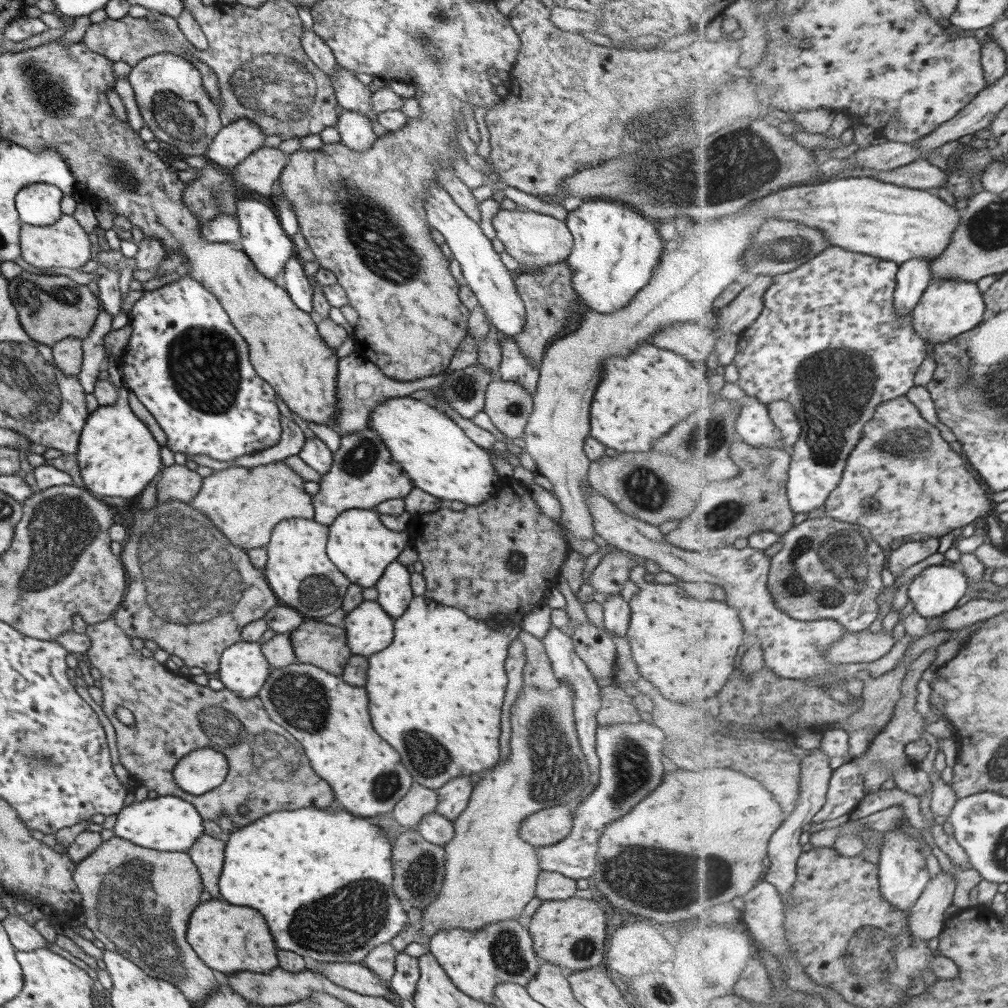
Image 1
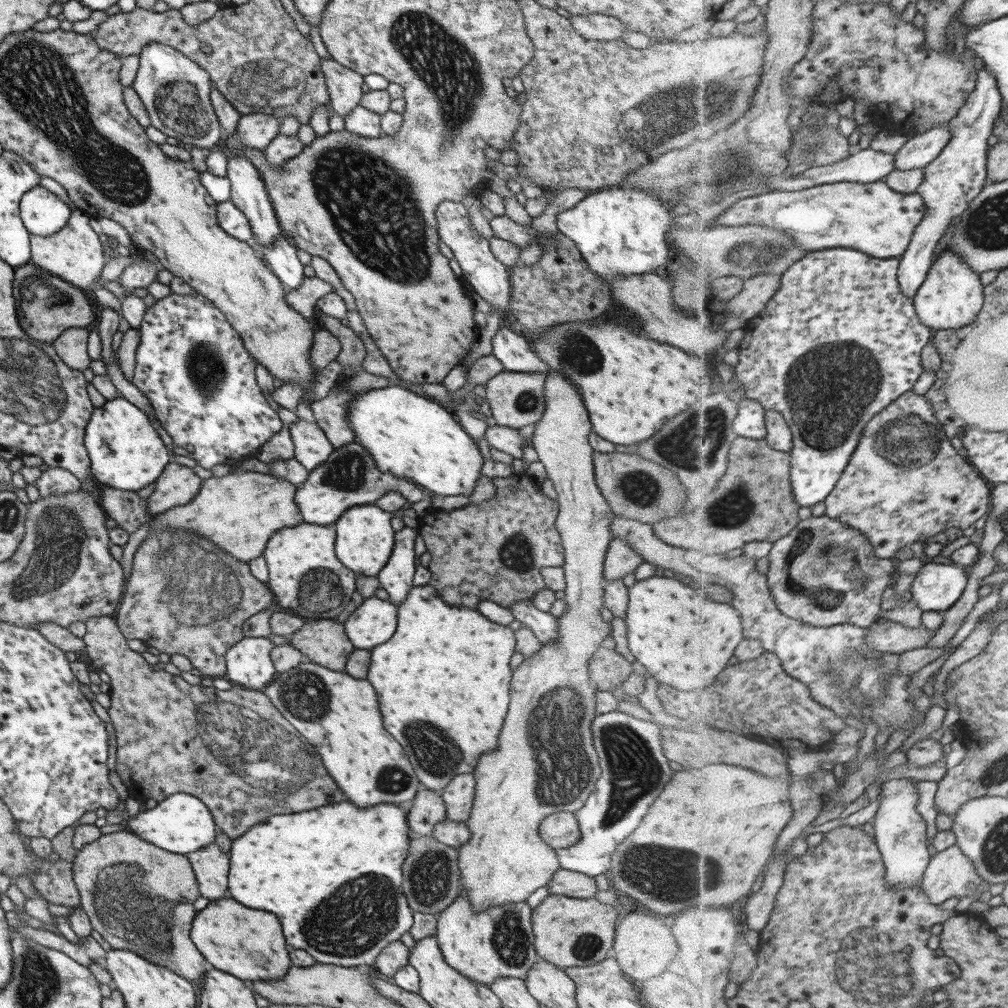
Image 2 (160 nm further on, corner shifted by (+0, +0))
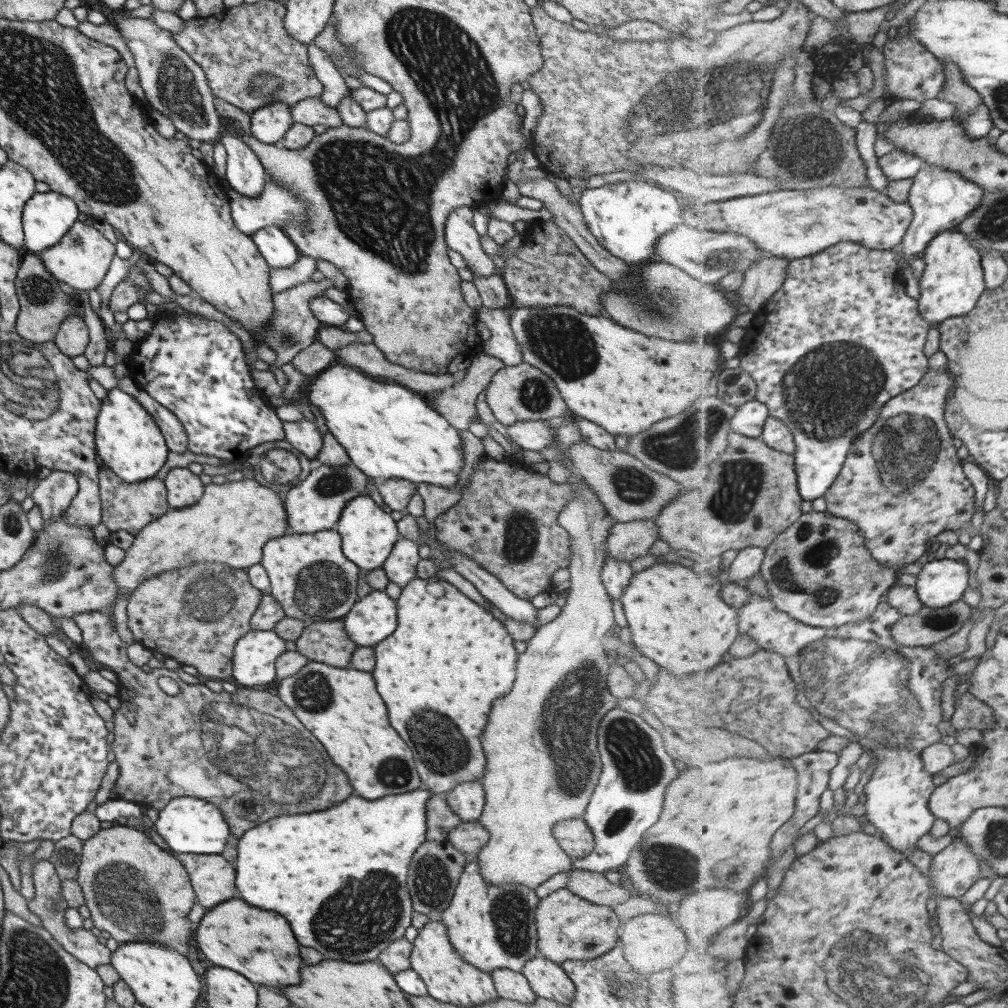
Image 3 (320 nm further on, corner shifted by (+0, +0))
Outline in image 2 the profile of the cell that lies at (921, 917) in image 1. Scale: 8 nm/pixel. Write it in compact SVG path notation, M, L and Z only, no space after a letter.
M956 845L938 852L932 857L922 880L921 890L923 890L923 894L927 894L933 904L939 905L951 898L975 896L975 890L979 888L979 884L984 879L978 874L975 864L965 855L962 848Z

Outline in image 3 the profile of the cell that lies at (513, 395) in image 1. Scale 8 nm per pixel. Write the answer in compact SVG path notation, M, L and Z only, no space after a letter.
M526 363L505 365L497 370L485 388L485 397L495 420L505 427L517 421L547 421L550 418L564 416L568 411L553 382L540 370Z

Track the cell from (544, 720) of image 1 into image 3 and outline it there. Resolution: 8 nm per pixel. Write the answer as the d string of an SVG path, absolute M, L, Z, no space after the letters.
M567 411L564 414L567 419L567 423L559 425L559 427L553 428L554 430L554 444L551 448L561 451L562 458L557 462L567 465L570 470L570 475L567 479L567 483L571 483L574 488L574 497L567 501L567 504L563 507L563 510L557 515L556 521L559 526L562 526L569 535L570 538L570 561L568 564L567 572L570 574L570 585L565 593L565 604L560 608L560 613L547 624L542 624L537 630L534 631L533 636L526 642L526 647L523 653L518 655L515 665L515 682L513 682L513 688L509 690L509 694L497 698L493 702L493 710L489 712L489 722L485 726L485 730L481 733L480 743L483 749L483 754L486 758L485 770L482 778L480 779L482 789L484 790L484 804L481 815L477 822L479 826L485 828L489 832L489 841L485 843L474 855L479 866L479 875L484 878L485 882L496 884L505 883L517 883L525 885L527 888L534 889L538 884L541 884L544 880L547 880L550 876L559 874L559 872L565 872L570 870L571 858L567 857L565 851L557 844L557 841L551 836L551 829L555 823L559 821L565 821L568 819L580 819L587 807L590 795L592 794L592 788L596 785L598 774L600 773L600 758L596 747L596 728L601 720L601 717L612 708L616 707L616 698L608 691L606 685L606 676L609 672L611 664L608 662L604 648L603 648L603 636L605 632L613 626L614 614L610 603L610 598L606 594L605 587L602 585L600 579L600 568L605 556L603 552L603 542L606 540L608 530L610 526L616 521L612 519L602 503L598 500L598 497L594 494L592 489L578 476L578 473L572 468L571 459L569 459L569 449L571 445L581 441L578 430L574 425L577 417L571 412Z

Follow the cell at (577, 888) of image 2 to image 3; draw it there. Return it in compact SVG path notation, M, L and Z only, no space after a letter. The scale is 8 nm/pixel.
M571 869L567 875L568 881L564 887L595 905L612 907L631 897L631 892L623 888L623 884L607 881L602 873Z

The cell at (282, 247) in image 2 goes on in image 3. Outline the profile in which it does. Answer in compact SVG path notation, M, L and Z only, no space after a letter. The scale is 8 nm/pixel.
M265 226L256 230L250 239L271 269L289 268L295 264L299 255L292 241L276 226Z

